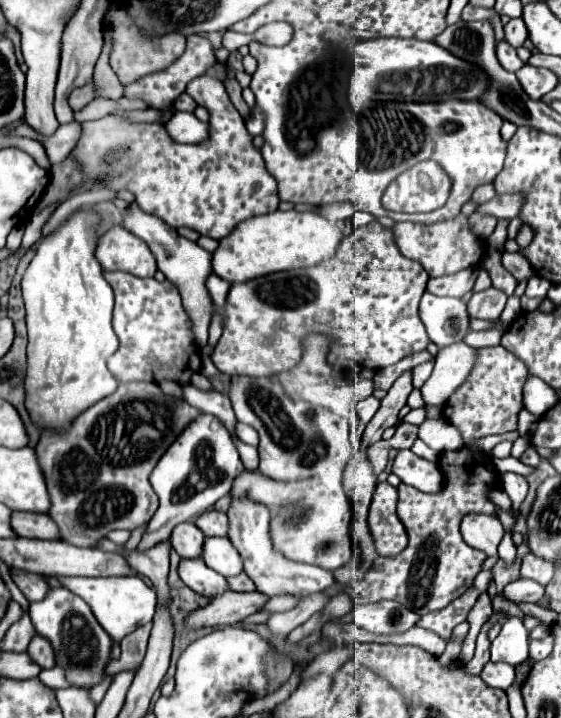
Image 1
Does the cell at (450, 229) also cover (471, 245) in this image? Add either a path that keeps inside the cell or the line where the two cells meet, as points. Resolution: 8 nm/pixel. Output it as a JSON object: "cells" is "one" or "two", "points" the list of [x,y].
{"cells":"one","points":[[460,238]]}

